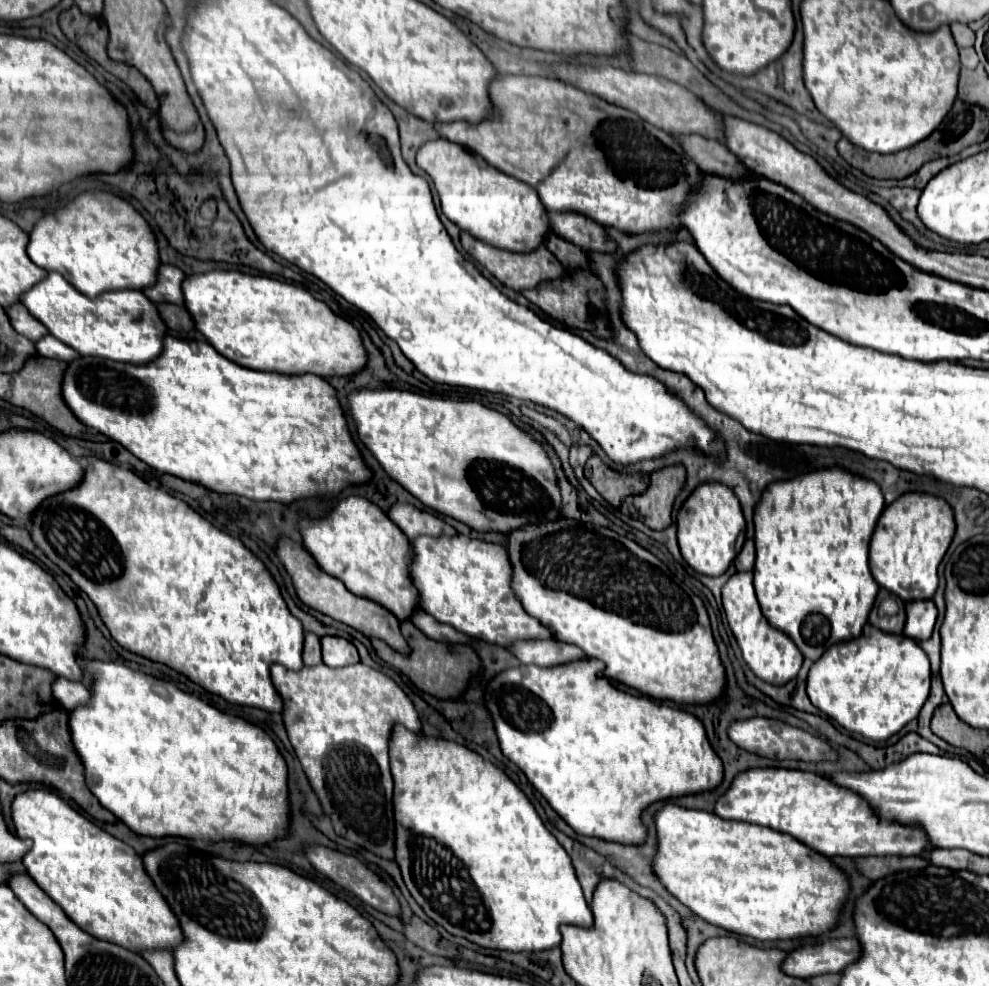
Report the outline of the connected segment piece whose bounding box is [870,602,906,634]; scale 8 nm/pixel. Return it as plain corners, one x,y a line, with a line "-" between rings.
902,602
898,604
900,606
900,610
898,610
898,614
894,614
894,616
878,616
878,612
876,612
876,608
872,610
872,614
870,614
870,622
874,624
874,626
878,626
880,630
884,630
884,632
892,632
892,634
902,634
902,628
904,628
904,620
906,620
906,616
904,616
904,606
902,606

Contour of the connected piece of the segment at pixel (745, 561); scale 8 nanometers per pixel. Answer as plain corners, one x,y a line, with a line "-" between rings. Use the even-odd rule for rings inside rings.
752,540
744,542
740,556
734,560
734,566
736,566
736,570
752,570
752,566
754,566
754,542

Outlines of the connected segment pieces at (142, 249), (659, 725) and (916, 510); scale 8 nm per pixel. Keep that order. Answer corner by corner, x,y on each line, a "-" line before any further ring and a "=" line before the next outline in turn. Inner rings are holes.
82,192
64,208
42,216
32,232
28,244
30,260
48,270
56,270
64,274
76,290
88,294
88,298
96,298
96,294
104,294
104,290
144,290
152,286
152,278
156,278
156,266
160,266
158,240
146,220
122,198
110,192
=
592,658
554,668
522,664
498,674
488,684
486,706
492,712
504,756
528,776
576,834
620,844
644,844
648,828
642,822
642,812
650,804
714,790
722,782
724,768
696,716
622,692
602,672
604,664
=
908,492
888,504
870,540
870,570
880,586
908,600
928,600
938,588
938,564
954,536
952,506
938,496

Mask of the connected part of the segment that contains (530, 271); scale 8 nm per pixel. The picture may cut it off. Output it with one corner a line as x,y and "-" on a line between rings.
462,232
462,246
464,250
476,258
494,278
498,278
504,286
516,290
516,292
522,292
522,290
530,290
530,288
536,288
540,282
546,282
546,280
556,280
556,278
564,278
566,276
566,270
564,266
556,260
556,256
546,248
546,246
540,246
536,252
530,252
530,254
514,254
514,252
506,252
506,250
498,250
498,248
492,248
492,246
486,246
482,242
478,242
476,238
472,238
468,232

